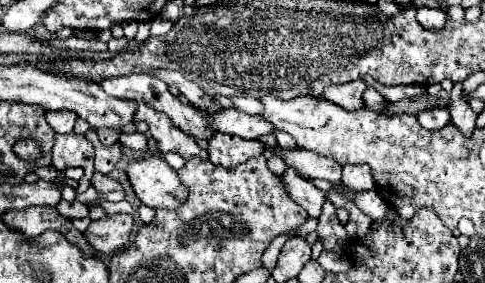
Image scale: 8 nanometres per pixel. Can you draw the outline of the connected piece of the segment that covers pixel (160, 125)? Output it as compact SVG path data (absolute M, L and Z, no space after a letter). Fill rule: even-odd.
M137 103L137 111L133 117L133 123L141 123L145 121L149 127L151 137L159 143L159 151L167 153L167 151L177 151L183 159L189 159L193 155L197 157L207 157L207 151L203 151L189 135L185 135L179 127L175 127L165 115L161 115L159 111L153 111L153 107L145 105L145 103Z

